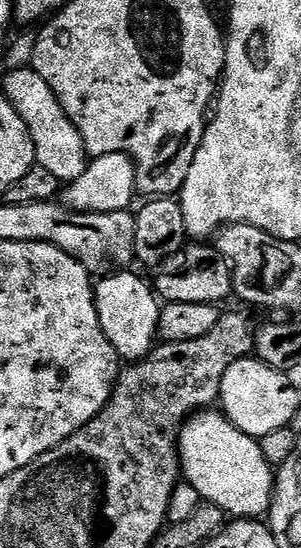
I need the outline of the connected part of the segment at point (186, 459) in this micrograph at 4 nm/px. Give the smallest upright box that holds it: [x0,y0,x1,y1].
[178,410,275,518]

